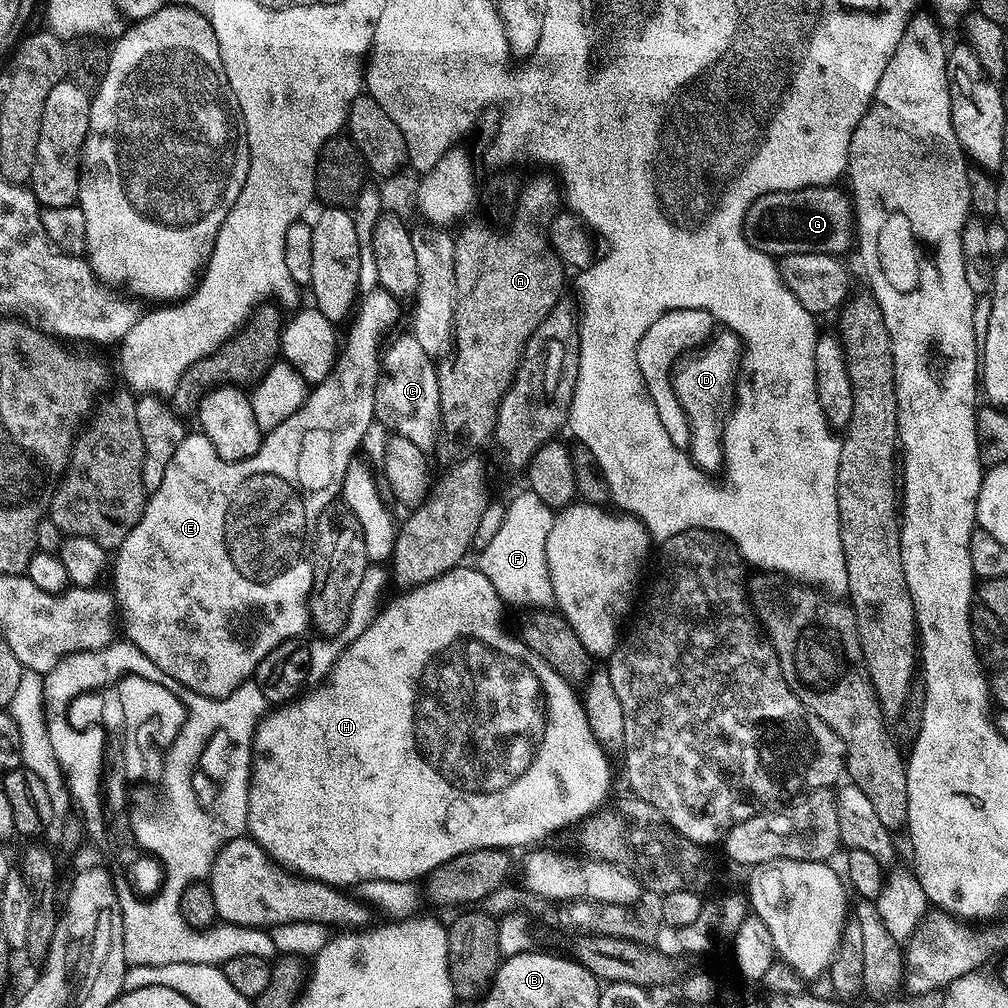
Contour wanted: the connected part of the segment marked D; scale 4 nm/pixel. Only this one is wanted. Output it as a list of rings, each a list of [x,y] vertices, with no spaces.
[[[722,336],[720,339],[711,343],[707,352],[698,354],[697,359],[691,359],[683,367],[680,379],[677,379],[674,390],[676,400],[683,406],[684,413],[687,416],[689,425],[689,447],[688,452],[692,460],[700,469],[712,474],[723,465],[723,434],[724,422],[727,419],[727,413],[734,399],[735,379],[734,369],[738,362],[738,349],[736,340],[732,336]]]

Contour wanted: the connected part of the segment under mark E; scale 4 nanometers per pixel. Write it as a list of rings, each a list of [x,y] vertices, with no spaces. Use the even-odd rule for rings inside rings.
[[[372,290],[367,293],[368,297],[361,299],[359,301],[358,307],[355,309],[354,312],[354,319],[356,321],[352,324],[352,329],[348,332],[348,337],[343,337],[342,340],[342,347],[339,349],[336,363],[332,368],[332,372],[329,376],[322,381],[320,384],[315,385],[311,389],[309,396],[308,393],[303,397],[302,403],[300,408],[294,413],[290,414],[282,421],[281,424],[278,426],[274,426],[270,429],[270,431],[261,439],[260,441],[260,449],[254,453],[253,456],[250,458],[246,458],[245,460],[223,460],[223,458],[216,453],[214,450],[214,446],[210,443],[209,440],[203,436],[203,434],[195,434],[196,436],[192,436],[192,434],[185,435],[184,440],[181,442],[180,445],[177,446],[177,449],[174,450],[173,458],[170,460],[170,464],[166,466],[166,474],[163,475],[162,484],[158,487],[158,489],[151,492],[151,494],[147,497],[145,506],[144,506],[144,513],[142,514],[142,518],[139,522],[134,526],[134,530],[130,530],[130,534],[127,538],[122,542],[122,546],[119,550],[115,553],[114,556],[114,564],[116,568],[116,588],[114,587],[114,599],[118,605],[118,620],[124,623],[124,636],[123,639],[127,641],[129,644],[133,644],[135,648],[140,652],[141,657],[145,661],[147,659],[150,663],[153,664],[154,667],[157,669],[155,670],[157,673],[169,676],[170,678],[174,678],[177,680],[179,684],[182,686],[186,686],[190,690],[194,690],[198,694],[202,694],[203,696],[209,696],[210,698],[214,698],[215,700],[221,700],[222,698],[226,698],[229,694],[239,686],[239,684],[243,684],[245,680],[253,679],[254,673],[256,671],[257,666],[260,665],[262,662],[262,658],[266,658],[266,654],[270,654],[270,650],[274,650],[274,646],[278,646],[282,642],[286,642],[287,640],[295,640],[297,638],[303,637],[305,634],[304,631],[309,631],[310,628],[310,617],[308,614],[308,595],[312,592],[312,558],[310,555],[310,541],[316,531],[316,519],[318,518],[318,514],[322,514],[322,510],[326,507],[329,507],[333,503],[332,500],[341,495],[344,480],[348,477],[348,467],[350,466],[350,462],[353,458],[357,455],[356,447],[359,446],[360,443],[364,440],[364,435],[368,432],[368,427],[371,424],[374,424],[374,390],[376,389],[376,384],[380,381],[380,365],[382,363],[382,343],[380,344],[380,339],[384,336],[384,331],[387,328],[392,328],[396,324],[396,319],[400,316],[400,304],[401,301],[391,295],[391,293],[383,291],[383,290]]]

